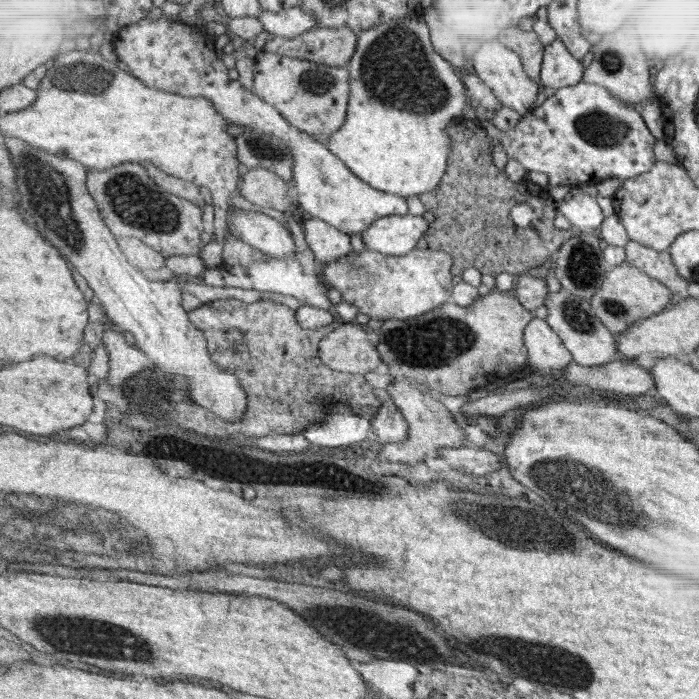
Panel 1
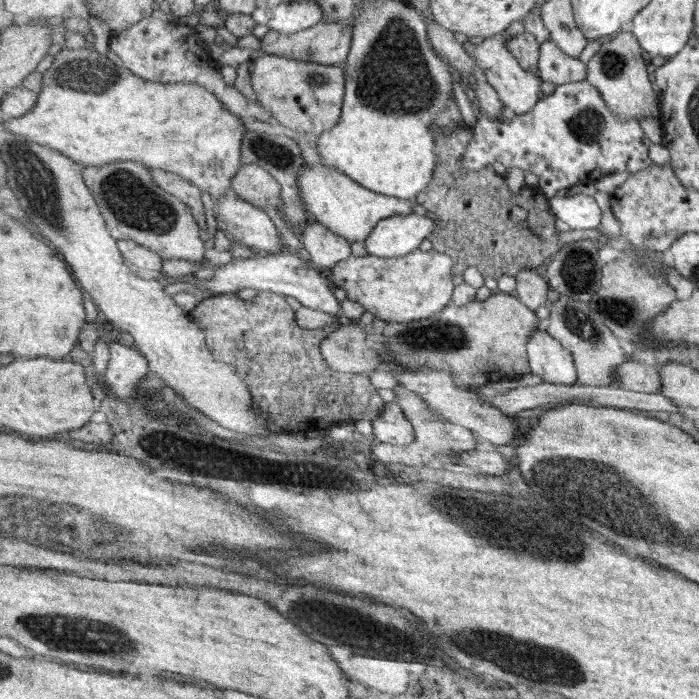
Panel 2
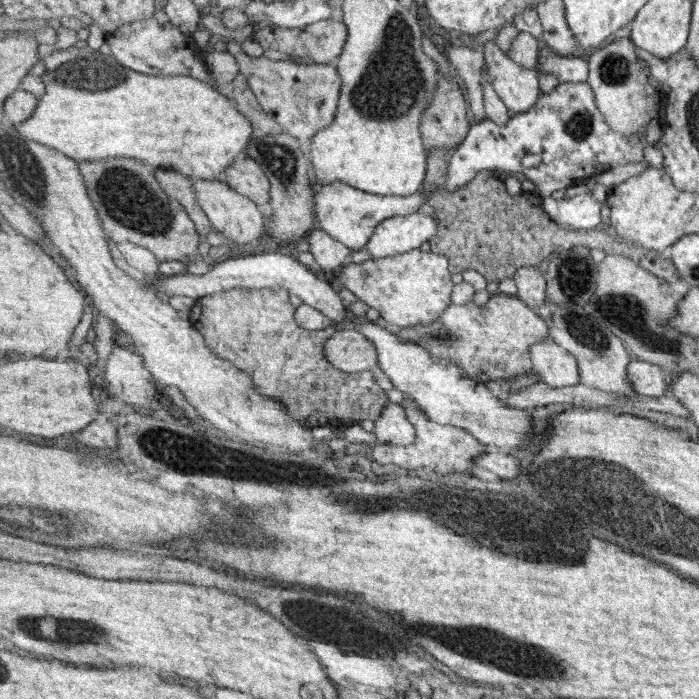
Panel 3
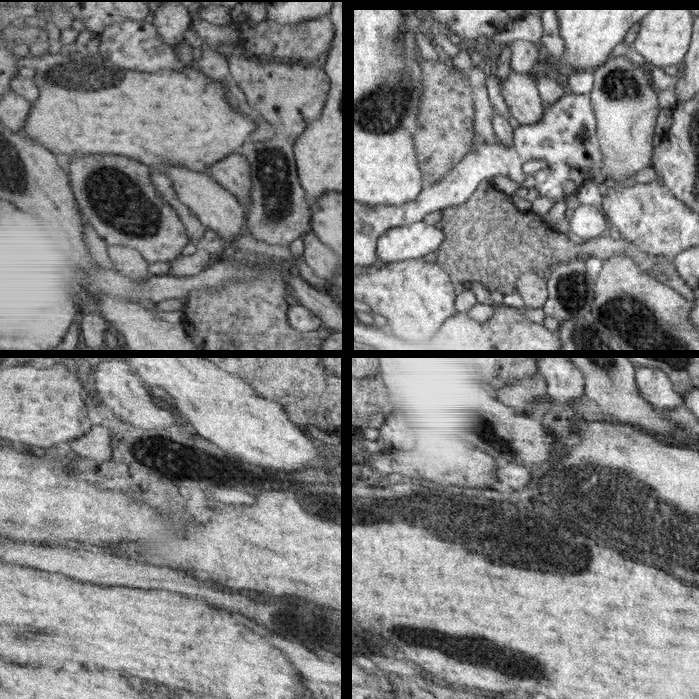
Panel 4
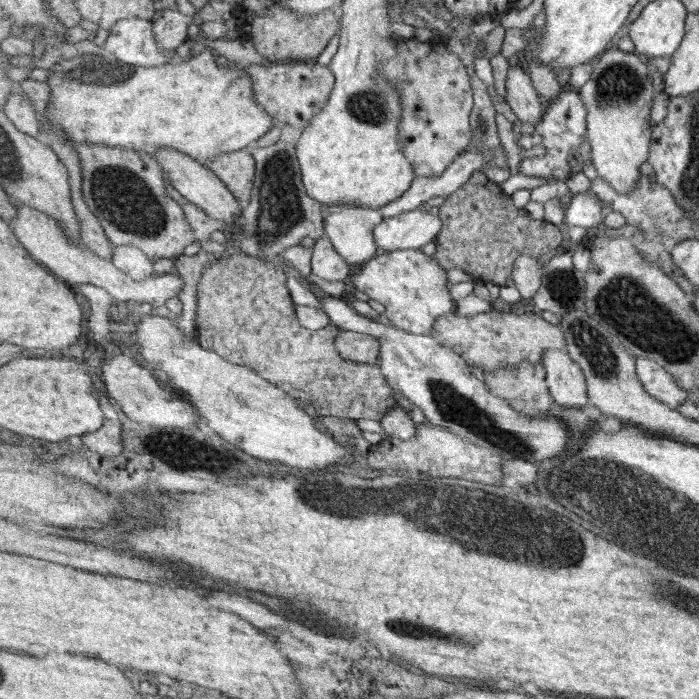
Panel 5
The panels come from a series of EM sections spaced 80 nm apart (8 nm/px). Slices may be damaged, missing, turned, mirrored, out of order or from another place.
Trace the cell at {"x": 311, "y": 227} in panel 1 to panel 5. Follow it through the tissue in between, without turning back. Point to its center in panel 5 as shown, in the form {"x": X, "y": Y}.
{"x": 327, "y": 263}

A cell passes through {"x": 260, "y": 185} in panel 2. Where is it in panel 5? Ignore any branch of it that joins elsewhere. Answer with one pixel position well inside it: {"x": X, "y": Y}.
{"x": 238, "y": 169}

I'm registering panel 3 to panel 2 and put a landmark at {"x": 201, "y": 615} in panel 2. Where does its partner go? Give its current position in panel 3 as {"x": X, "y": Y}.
{"x": 201, "y": 615}

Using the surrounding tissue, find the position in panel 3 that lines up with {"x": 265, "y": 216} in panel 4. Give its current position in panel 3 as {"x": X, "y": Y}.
{"x": 273, "y": 215}

